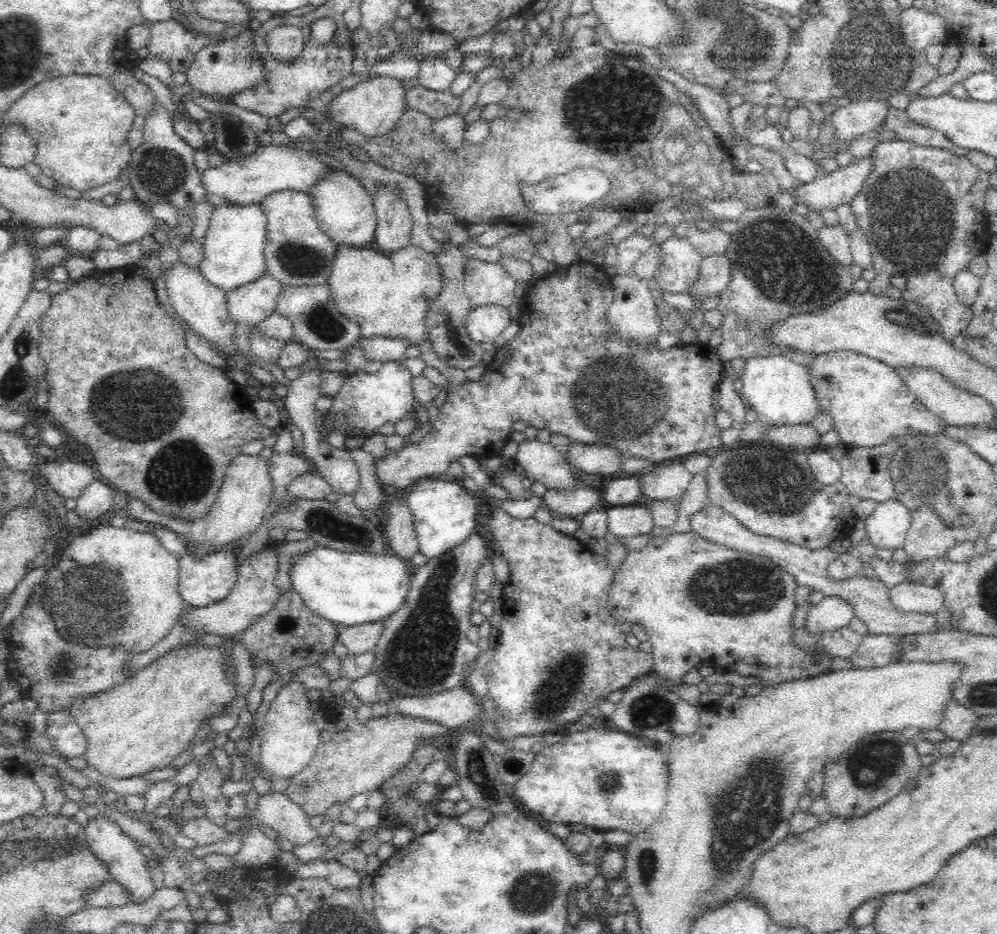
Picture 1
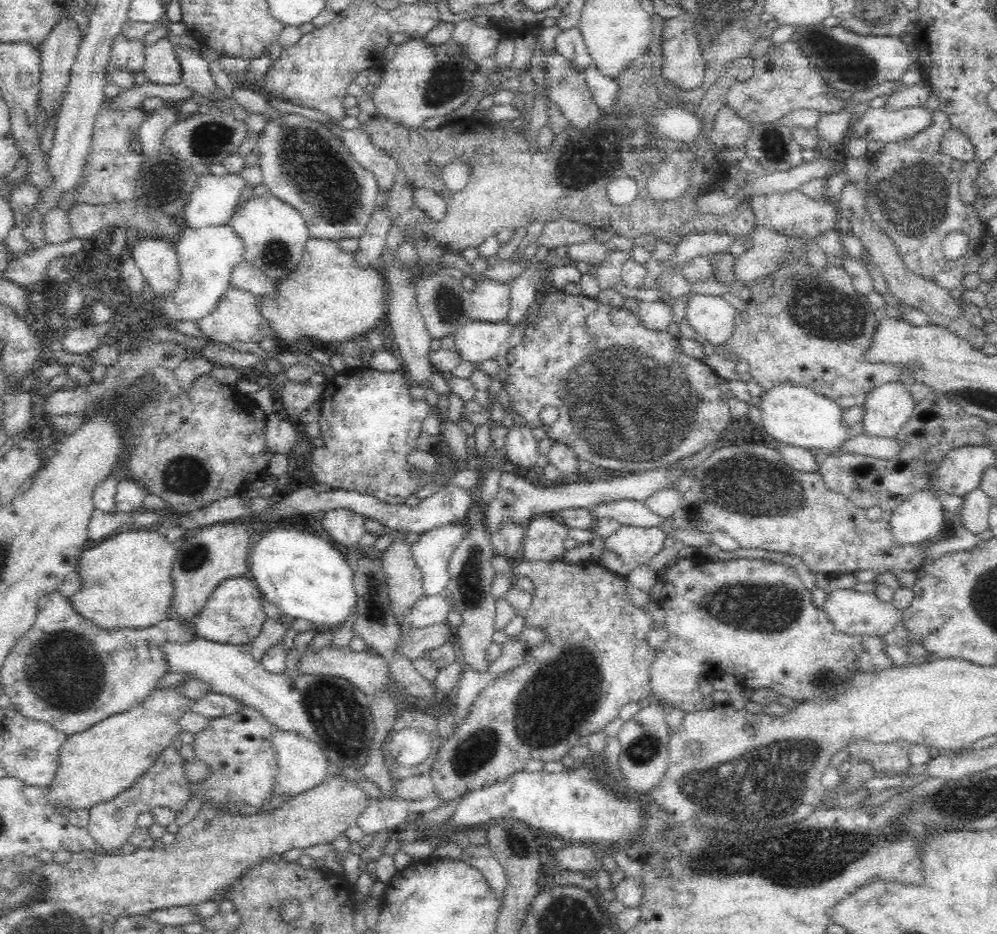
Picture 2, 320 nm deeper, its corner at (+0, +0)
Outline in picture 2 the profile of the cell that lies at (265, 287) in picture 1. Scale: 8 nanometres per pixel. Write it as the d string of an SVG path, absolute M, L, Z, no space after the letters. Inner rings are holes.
M231 286L222 296L214 312L208 314L198 321L202 330L202 337L224 345L231 346L232 343L260 343L267 337L273 336L270 321L266 319L258 304L258 297Z

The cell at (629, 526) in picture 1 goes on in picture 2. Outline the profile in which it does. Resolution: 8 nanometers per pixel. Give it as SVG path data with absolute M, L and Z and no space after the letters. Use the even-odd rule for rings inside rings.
M622 525L603 540L604 549L599 561L626 577L640 565L649 565L650 560L662 552L666 538L668 536L662 527Z

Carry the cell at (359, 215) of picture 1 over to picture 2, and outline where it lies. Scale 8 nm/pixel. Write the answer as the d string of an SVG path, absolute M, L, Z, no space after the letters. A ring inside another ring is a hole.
M284 114L278 120L267 122L259 134L257 149L263 180L262 189L297 208L305 217L310 237L338 242L362 236L376 204L377 182L374 175L352 156L332 130L304 115Z

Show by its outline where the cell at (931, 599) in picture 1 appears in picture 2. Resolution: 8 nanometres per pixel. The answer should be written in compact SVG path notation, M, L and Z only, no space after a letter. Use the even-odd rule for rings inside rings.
M842 588L835 589L827 595L822 609L830 620L832 627L842 634L880 637L892 632L892 628L900 622L902 611L896 604L882 602L870 592Z

